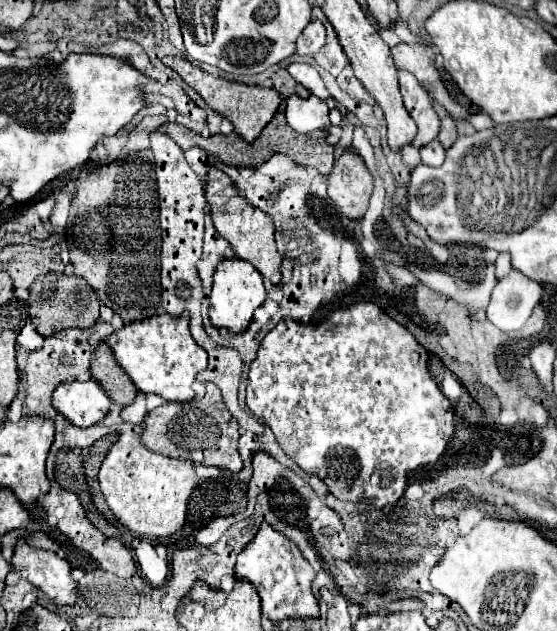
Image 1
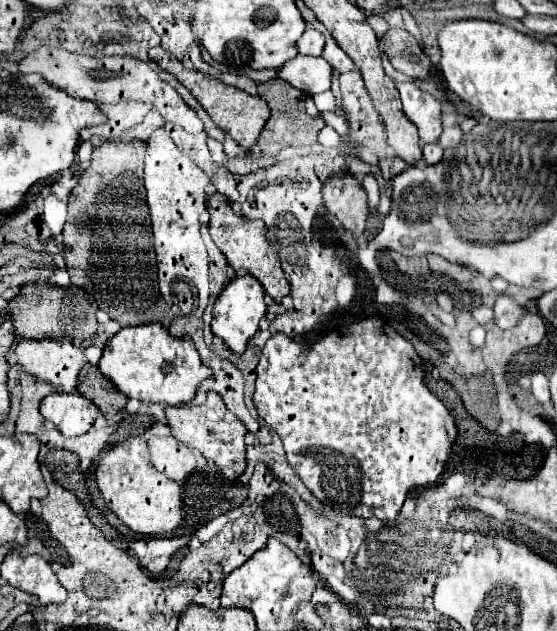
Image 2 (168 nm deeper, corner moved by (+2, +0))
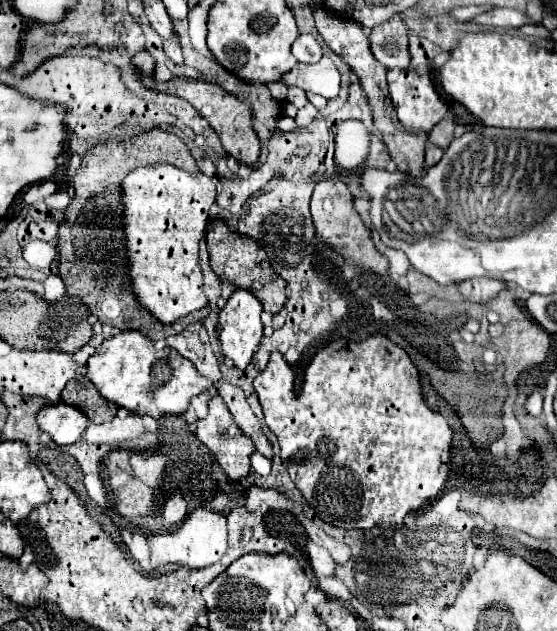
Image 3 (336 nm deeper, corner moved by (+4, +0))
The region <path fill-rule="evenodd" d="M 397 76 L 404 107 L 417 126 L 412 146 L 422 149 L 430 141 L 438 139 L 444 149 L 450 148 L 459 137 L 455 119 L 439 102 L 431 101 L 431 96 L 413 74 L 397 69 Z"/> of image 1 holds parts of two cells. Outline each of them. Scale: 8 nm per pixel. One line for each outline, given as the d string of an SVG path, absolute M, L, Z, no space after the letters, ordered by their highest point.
M397 69L397 76L404 107L417 126L412 146L422 149L430 141L437 139L440 120L433 108L431 96L417 82L416 77L402 69Z
M433 101L433 108L440 120L440 131L437 139L444 145L444 149L450 148L459 137L455 119L439 102Z

